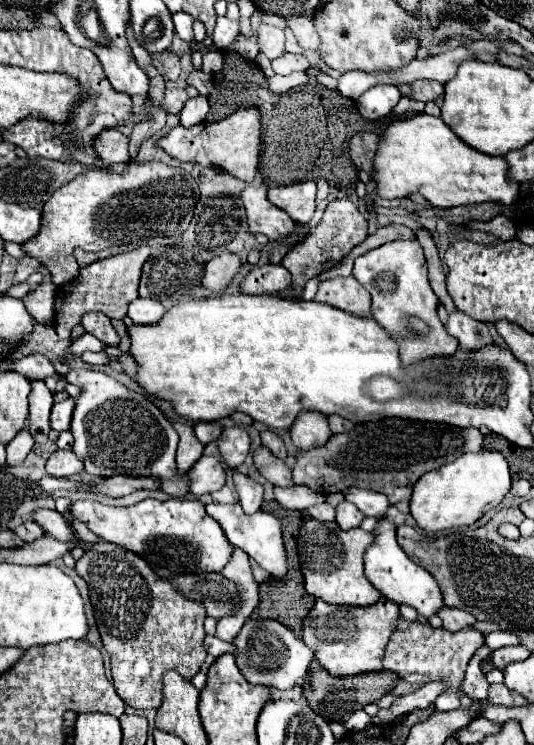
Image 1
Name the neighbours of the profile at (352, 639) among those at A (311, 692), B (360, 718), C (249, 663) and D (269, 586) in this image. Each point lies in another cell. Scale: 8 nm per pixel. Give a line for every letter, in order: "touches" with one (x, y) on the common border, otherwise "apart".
A: touches (343, 676)
B: apart
C: touches (308, 647)
D: touches (305, 618)

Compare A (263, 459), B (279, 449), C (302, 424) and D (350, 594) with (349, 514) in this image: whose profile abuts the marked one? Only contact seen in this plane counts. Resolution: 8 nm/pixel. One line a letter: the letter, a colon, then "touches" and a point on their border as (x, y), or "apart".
A: apart
B: apart
C: apart
D: touches (345, 529)

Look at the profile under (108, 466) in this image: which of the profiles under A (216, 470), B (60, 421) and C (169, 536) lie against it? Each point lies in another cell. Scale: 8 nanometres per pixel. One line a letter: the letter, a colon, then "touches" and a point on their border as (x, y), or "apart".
A: touches (190, 483)
B: touches (72, 413)
C: touches (180, 498)

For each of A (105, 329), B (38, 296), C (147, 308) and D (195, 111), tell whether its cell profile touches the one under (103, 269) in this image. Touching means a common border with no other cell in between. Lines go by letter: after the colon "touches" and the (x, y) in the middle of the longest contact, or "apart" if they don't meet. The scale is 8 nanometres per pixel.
A: touches (97, 311)
B: touches (54, 303)
C: touches (129, 304)
D: apart

